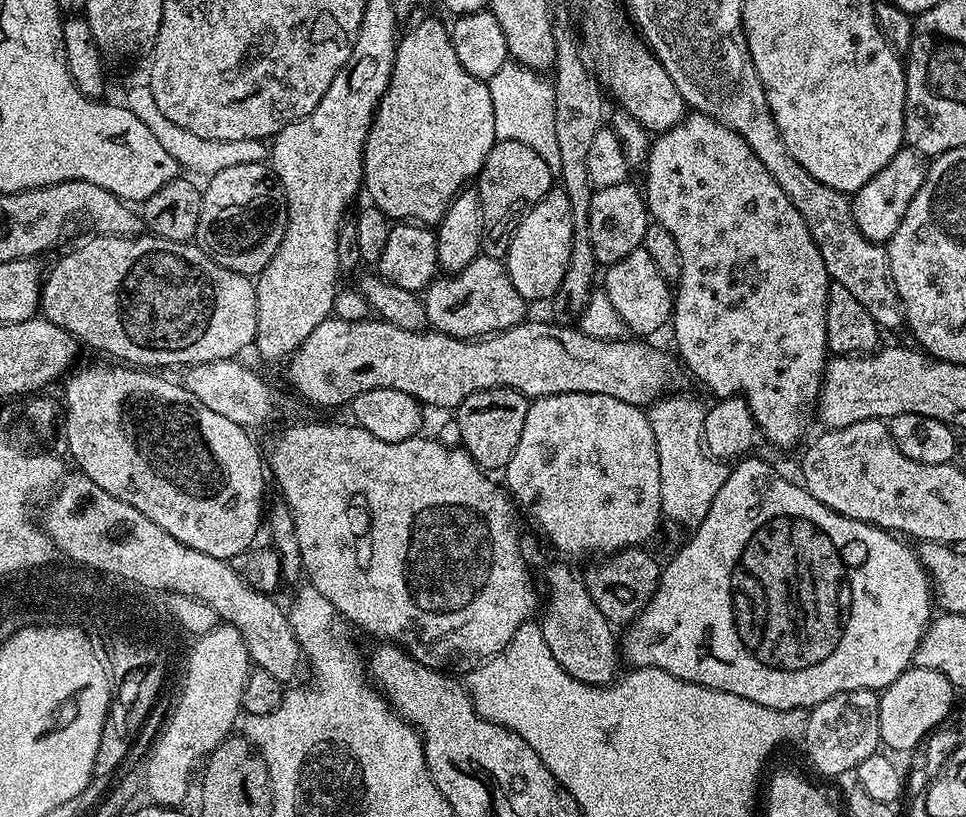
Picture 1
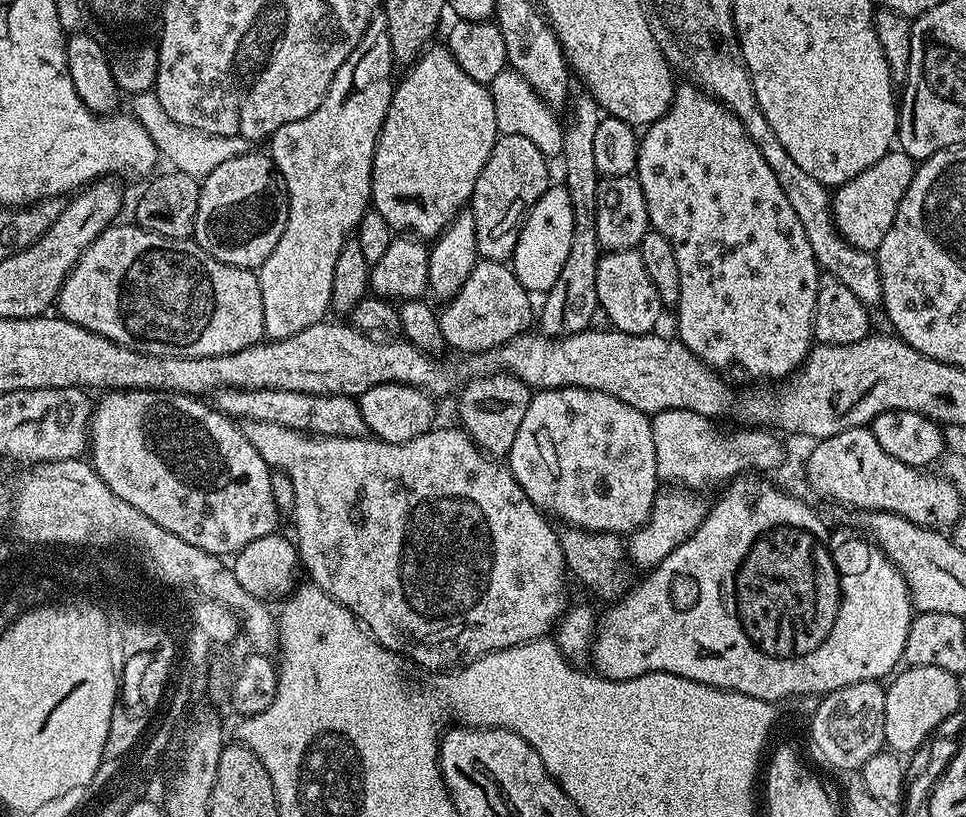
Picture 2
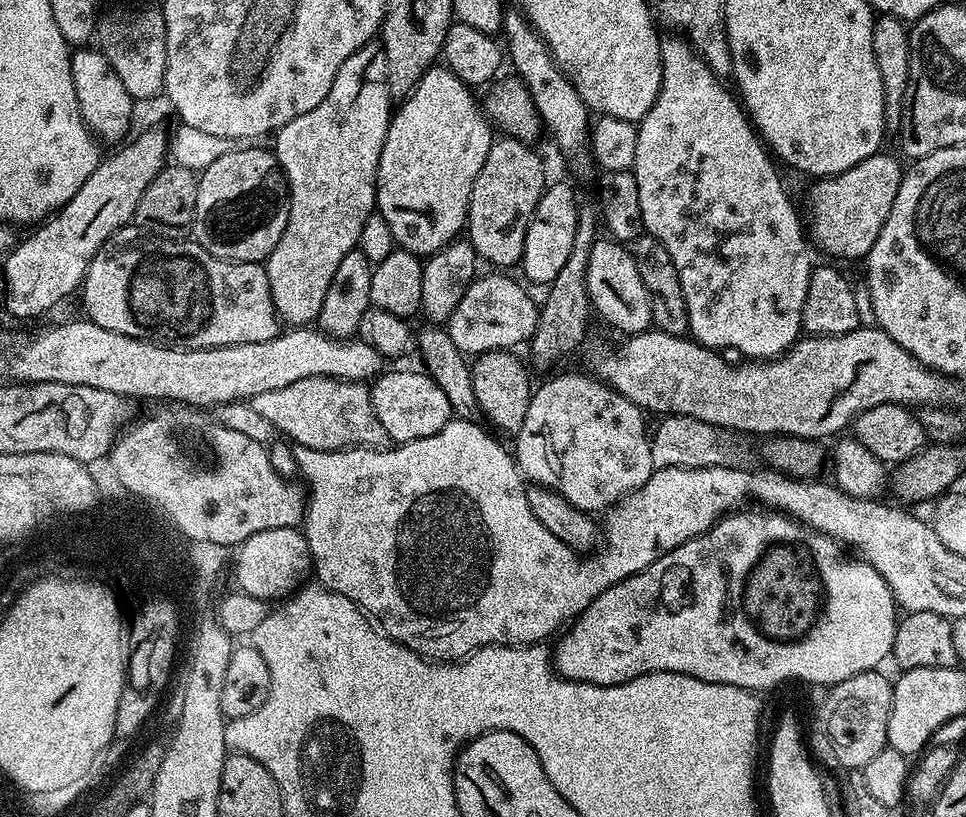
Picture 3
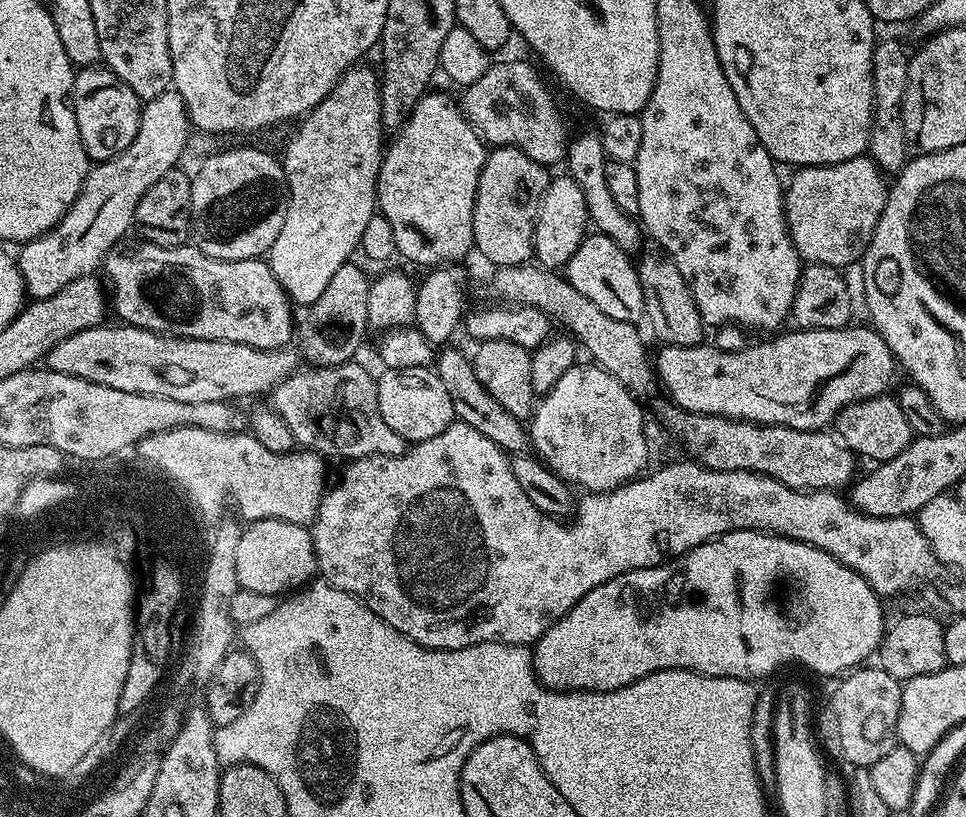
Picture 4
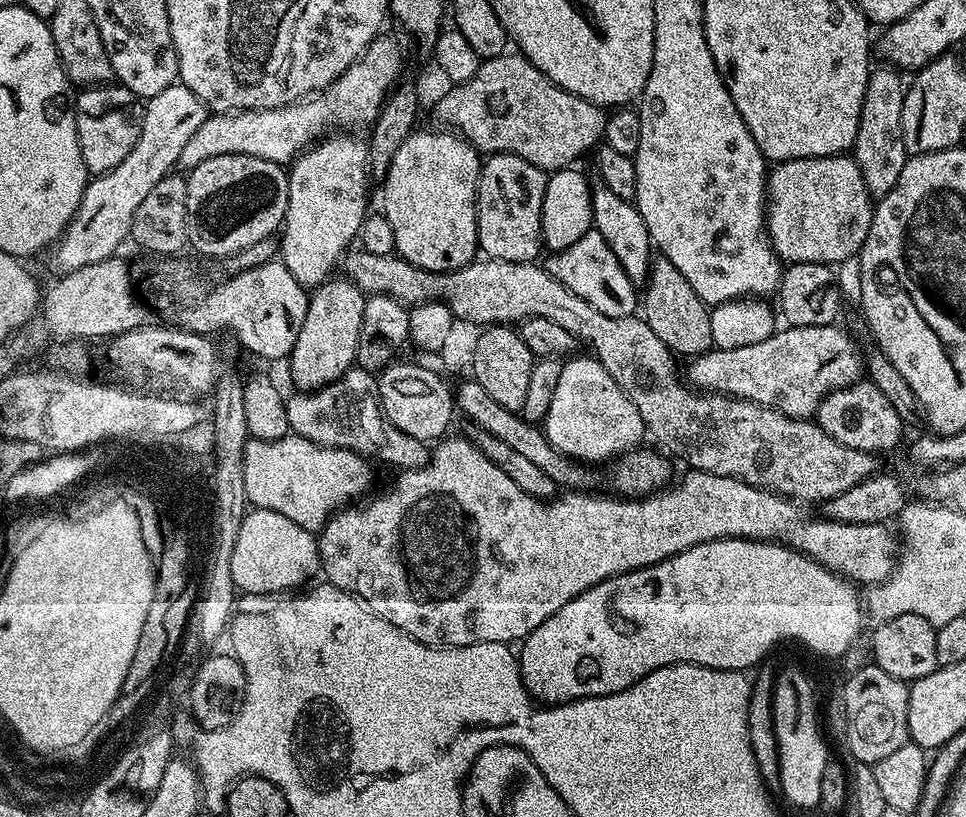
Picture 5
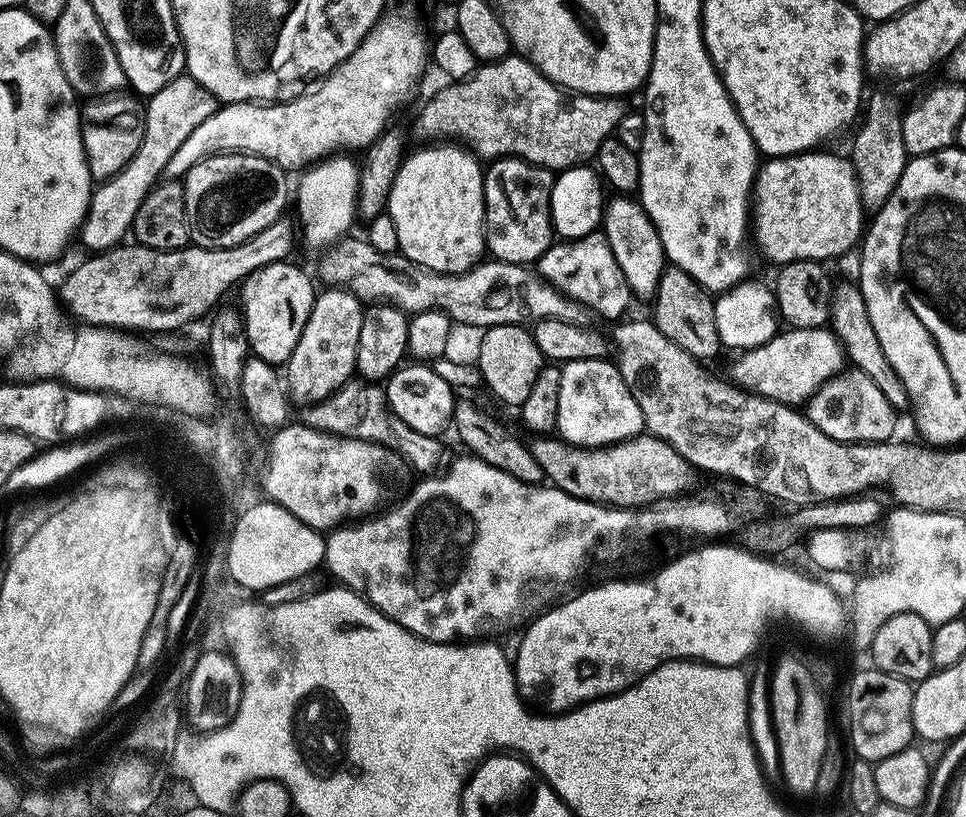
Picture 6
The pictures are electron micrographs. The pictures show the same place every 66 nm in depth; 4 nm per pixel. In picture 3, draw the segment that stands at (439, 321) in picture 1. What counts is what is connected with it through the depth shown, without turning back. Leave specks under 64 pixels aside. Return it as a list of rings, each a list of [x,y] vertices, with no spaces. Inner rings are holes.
[[[492,270],[489,273],[489,276],[477,275],[466,290],[466,294],[462,294],[462,302],[458,302],[458,306],[454,306],[454,314],[450,314],[450,318],[446,321],[450,338],[454,338],[454,346],[458,346],[460,352],[472,358],[480,356],[483,352],[516,350],[519,349],[519,344],[527,345],[531,341],[532,335],[536,333],[540,317],[537,301],[532,301],[531,294],[526,289],[520,288],[519,279],[517,279],[518,281],[511,280],[508,277],[511,275],[500,270]]]

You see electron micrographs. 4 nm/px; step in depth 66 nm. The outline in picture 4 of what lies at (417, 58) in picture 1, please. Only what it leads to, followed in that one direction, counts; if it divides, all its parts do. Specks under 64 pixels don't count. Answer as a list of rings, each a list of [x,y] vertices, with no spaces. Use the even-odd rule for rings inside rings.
[[[429,91],[414,106],[410,118],[400,131],[391,137],[380,161],[380,173],[376,183],[376,199],[379,211],[394,226],[396,251],[416,264],[443,266],[463,261],[464,255],[473,251],[474,202],[478,190],[478,178],[486,155],[486,145],[464,115],[455,99]]]

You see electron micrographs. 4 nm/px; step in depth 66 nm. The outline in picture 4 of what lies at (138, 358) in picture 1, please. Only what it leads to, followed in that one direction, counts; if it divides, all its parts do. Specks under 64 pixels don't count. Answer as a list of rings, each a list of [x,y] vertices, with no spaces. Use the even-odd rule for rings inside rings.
[[[132,238],[109,250],[102,272],[108,275],[111,311],[113,308],[120,319],[117,321],[125,325],[145,328],[162,336],[182,336],[186,340],[225,340],[255,348],[287,349],[291,345],[288,343],[292,340],[294,304],[282,290],[278,278],[274,278],[267,259],[219,260],[210,258],[192,242],[158,246],[148,240]]]

